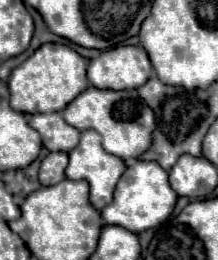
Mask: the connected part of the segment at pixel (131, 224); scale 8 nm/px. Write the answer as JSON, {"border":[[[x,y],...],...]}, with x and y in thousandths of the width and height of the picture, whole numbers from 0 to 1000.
{"border":[[[624,615],[550,677],[523,738],[523,769],[505,792],[468,808],[468,838],[486,862],[560,869],[615,900],[642,900],[661,885],[688,885],[743,862],[798,815],[807,769],[817,769],[817,746],[771,708],[771,662],[725,623]]]}

